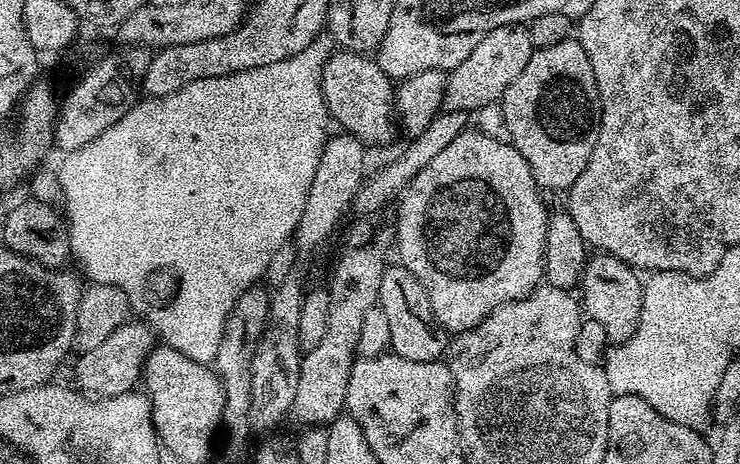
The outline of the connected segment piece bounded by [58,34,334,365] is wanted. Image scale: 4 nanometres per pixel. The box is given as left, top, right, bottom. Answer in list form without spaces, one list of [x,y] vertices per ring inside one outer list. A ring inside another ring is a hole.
[[[321,34],[314,38],[314,42],[310,42],[310,46],[306,46],[306,50],[290,58],[282,58],[282,62],[273,62],[270,66],[254,70],[242,70],[222,78],[198,78],[198,82],[190,82],[190,86],[174,90],[174,94],[141,98],[129,112],[118,118],[118,122],[114,122],[114,126],[110,126],[110,130],[106,130],[106,134],[98,134],[98,138],[82,146],[82,150],[74,150],[63,157],[64,165],[58,169],[58,175],[64,191],[62,208],[66,213],[68,241],[72,244],[71,255],[80,259],[85,272],[83,275],[88,275],[87,279],[91,283],[109,284],[122,289],[125,294],[132,294],[135,288],[143,289],[153,272],[171,270],[178,281],[176,295],[160,306],[150,319],[150,324],[159,343],[161,340],[169,344],[172,352],[181,352],[194,362],[211,365],[218,354],[223,328],[232,307],[245,291],[257,283],[256,279],[260,280],[265,275],[274,252],[293,239],[302,218],[302,210],[306,210],[306,198],[310,194],[310,182],[314,182],[314,170],[318,170],[324,144],[330,139],[330,117],[322,94],[322,74],[324,64],[332,57],[333,51],[331,35]]]

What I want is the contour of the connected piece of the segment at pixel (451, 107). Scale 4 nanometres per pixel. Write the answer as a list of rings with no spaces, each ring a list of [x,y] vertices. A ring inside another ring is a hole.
[[[507,24],[490,30],[490,34],[470,50],[466,62],[447,73],[443,111],[472,114],[475,108],[484,108],[495,100],[497,103],[514,78],[526,70],[526,62],[530,62],[533,51],[530,34],[524,24]]]

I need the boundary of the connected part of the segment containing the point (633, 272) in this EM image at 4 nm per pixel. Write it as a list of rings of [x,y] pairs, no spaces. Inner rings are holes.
[[[607,254],[593,255],[580,273],[578,292],[582,297],[582,308],[587,319],[606,326],[606,338],[613,345],[626,343],[634,330],[638,330],[644,286],[641,273],[626,262]]]

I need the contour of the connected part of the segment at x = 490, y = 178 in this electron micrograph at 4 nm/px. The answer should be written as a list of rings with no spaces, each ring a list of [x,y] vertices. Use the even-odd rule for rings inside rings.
[[[465,130],[461,136],[454,138],[426,170],[422,170],[415,178],[408,183],[402,195],[399,197],[400,213],[396,216],[396,244],[400,247],[399,263],[418,278],[418,282],[426,290],[430,298],[430,306],[436,315],[436,321],[440,323],[445,333],[463,334],[470,331],[474,326],[478,326],[483,320],[490,315],[496,308],[501,308],[504,304],[509,304],[515,300],[521,300],[528,296],[534,289],[545,279],[544,275],[544,251],[546,250],[547,228],[550,219],[550,212],[544,209],[544,200],[541,189],[538,187],[536,180],[532,176],[530,166],[522,154],[507,139],[499,140],[496,136],[487,136],[484,132],[472,132]]]

